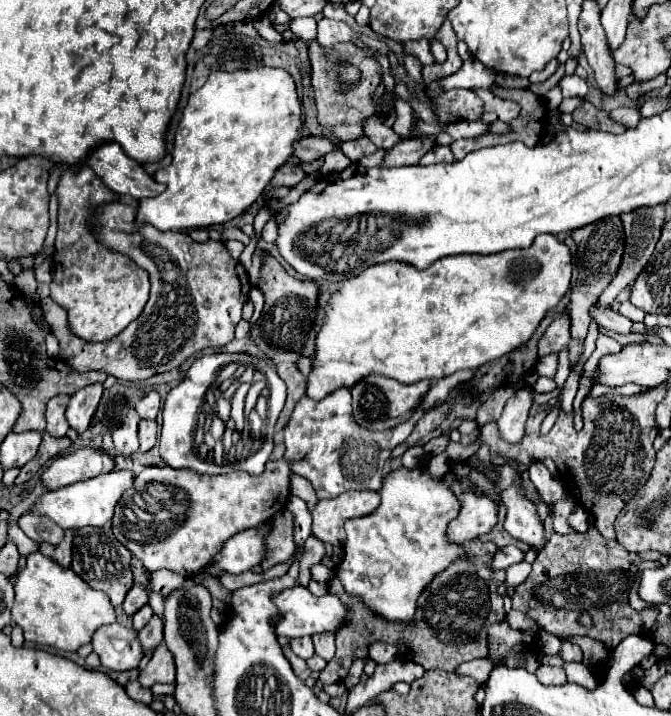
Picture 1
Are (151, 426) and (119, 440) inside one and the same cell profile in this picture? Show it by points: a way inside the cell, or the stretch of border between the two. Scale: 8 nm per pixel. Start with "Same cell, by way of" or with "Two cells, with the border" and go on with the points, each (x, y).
Two cells, with the border (138, 453), (140, 445), (138, 440), (138, 426), (141, 419)

